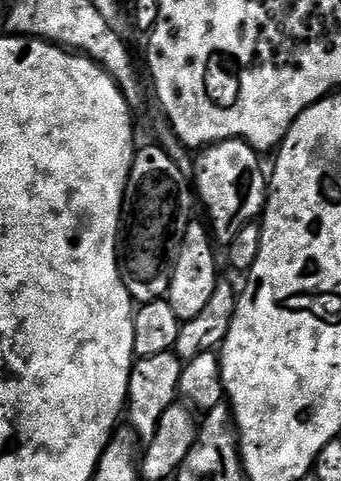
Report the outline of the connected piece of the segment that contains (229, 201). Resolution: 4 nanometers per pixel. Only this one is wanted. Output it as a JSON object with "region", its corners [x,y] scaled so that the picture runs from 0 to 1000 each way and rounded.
{"region":[[[651,291],[578,318],[569,335],[563,389],[578,422],[604,439],[601,455],[625,497],[642,509],[672,511],[680,495],[765,451],[786,405],[786,366],[768,360],[760,318],[710,291]]]}

